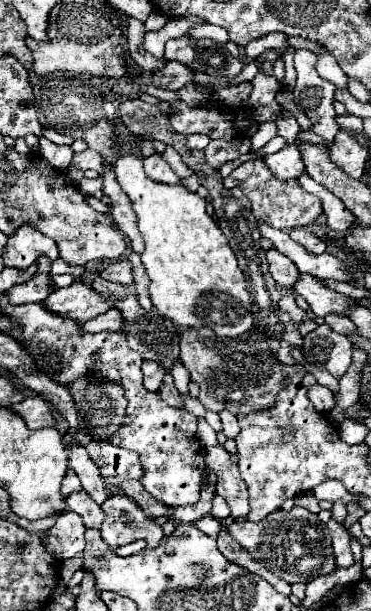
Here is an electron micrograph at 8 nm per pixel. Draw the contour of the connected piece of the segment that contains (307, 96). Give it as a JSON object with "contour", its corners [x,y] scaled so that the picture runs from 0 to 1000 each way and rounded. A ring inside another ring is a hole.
{"contour":[[[801,80],[790,90],[795,113],[801,113],[801,139],[795,139],[795,169],[822,182],[822,188],[844,201],[844,218],[871,224],[876,237],[903,234],[903,221],[914,205],[903,198],[898,178],[898,152],[903,139],[865,129],[849,116],[854,90],[827,80]]]}

